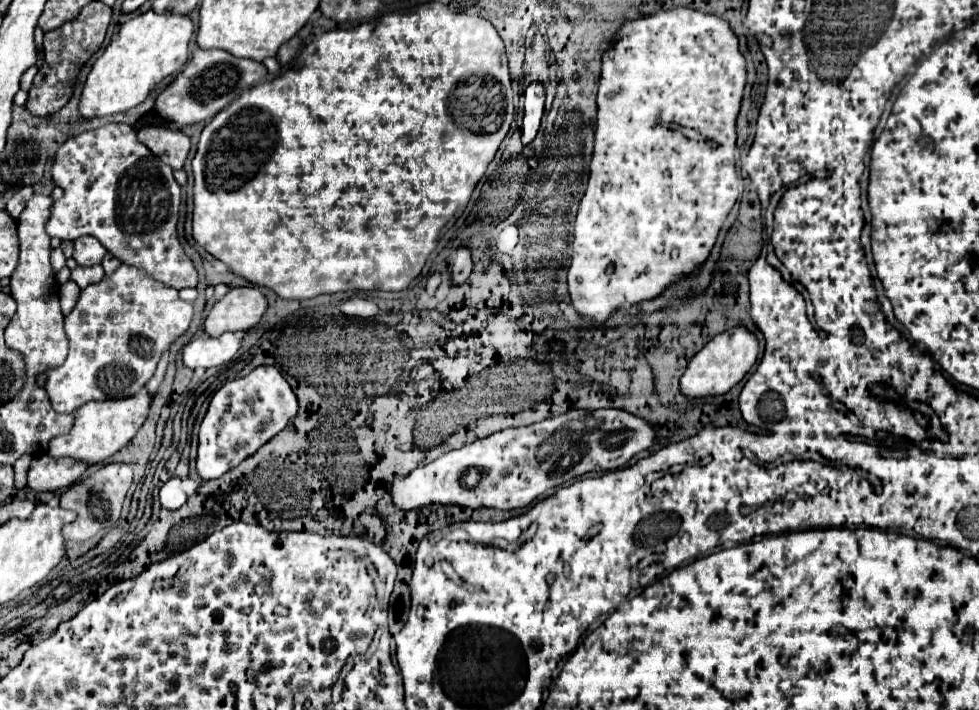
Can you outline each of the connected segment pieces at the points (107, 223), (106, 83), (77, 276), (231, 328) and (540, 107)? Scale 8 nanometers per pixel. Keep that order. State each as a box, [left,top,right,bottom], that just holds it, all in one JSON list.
[[47,122,197,290],[79,10,193,118],[71,264,105,288],[203,288,267,336],[523,82,545,144]]

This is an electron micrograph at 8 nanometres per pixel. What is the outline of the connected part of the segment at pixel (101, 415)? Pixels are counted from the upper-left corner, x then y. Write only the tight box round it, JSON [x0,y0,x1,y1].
[47,390,151,464]

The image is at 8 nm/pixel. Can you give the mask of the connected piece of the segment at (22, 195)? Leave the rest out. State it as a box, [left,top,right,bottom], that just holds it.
[7,186,33,220]

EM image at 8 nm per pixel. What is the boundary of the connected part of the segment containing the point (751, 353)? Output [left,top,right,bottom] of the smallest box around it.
[681,326,759,398]

